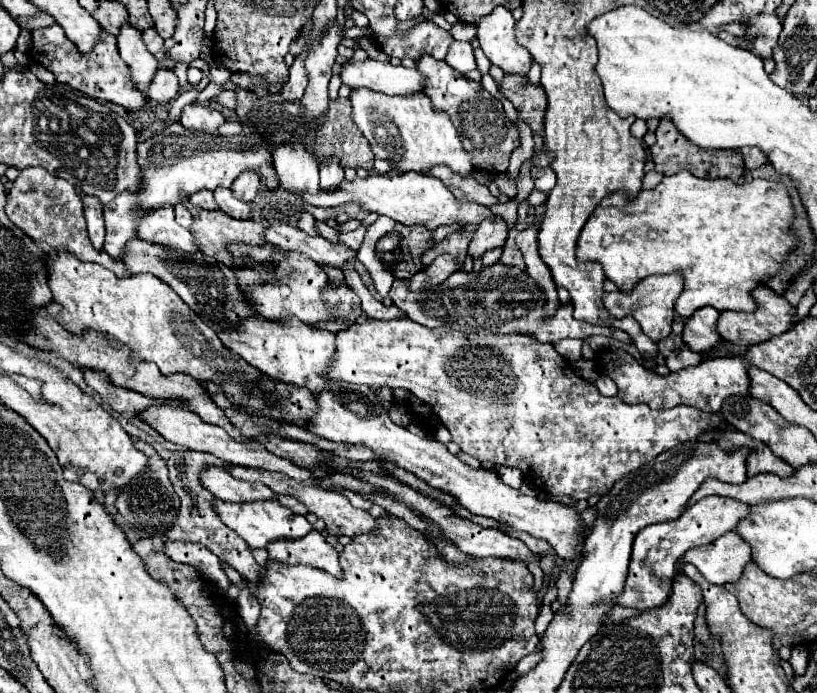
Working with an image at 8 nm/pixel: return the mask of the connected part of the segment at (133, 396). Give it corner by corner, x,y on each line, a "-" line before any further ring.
84,369
84,379
100,395
100,399
106,405
110,405
114,411
118,411
118,413
138,415
140,411
144,411
146,407
152,407
152,405
172,405
172,407
188,409
186,403
182,403
182,399
180,401
178,399
154,399
154,397
146,397
146,395
136,393
136,391
130,391
130,389
116,387
100,371

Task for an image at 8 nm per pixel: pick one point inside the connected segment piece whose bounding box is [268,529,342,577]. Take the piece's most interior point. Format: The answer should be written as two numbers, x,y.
314,550

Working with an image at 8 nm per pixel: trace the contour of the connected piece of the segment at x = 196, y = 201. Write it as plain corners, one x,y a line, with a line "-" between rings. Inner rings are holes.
208,189
194,193
194,195
190,197
190,203
192,203
194,207
200,207
200,209
212,209
212,211
218,209
218,203
214,201
212,191
208,191

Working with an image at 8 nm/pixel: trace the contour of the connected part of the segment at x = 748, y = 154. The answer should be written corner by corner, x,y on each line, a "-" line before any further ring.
744,147
740,149
742,157
744,157
744,167
746,171
752,171
752,169
758,169
760,165
766,163
766,155
758,149
758,147

